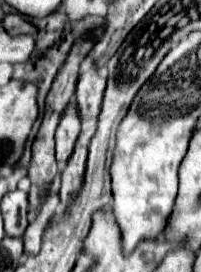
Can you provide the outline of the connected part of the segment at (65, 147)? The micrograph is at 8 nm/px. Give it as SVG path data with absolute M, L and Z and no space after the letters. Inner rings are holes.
M72 99L66 111L62 113L62 119L56 129L56 159L58 161L66 161L72 155L78 133L80 133L80 117L76 109L76 101Z

